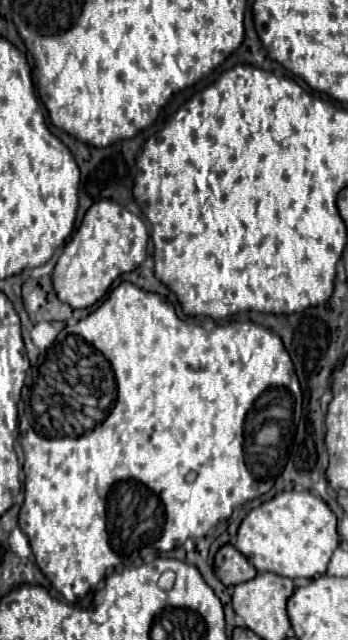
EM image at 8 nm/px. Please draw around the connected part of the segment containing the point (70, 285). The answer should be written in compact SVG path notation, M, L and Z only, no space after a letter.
M110 199L96 201L86 211L78 231L64 245L52 271L52 285L58 299L74 309L94 305L104 297L104 293L120 273L136 269L146 259L146 247L148 229L138 215L130 213L118 203L110 203Z

